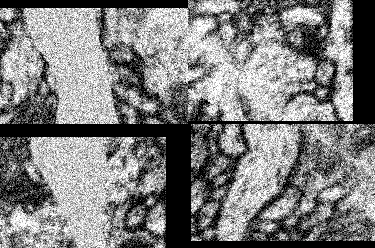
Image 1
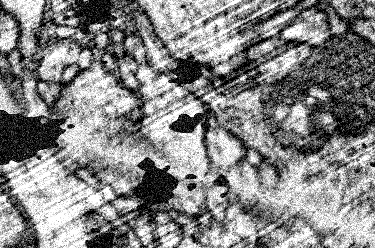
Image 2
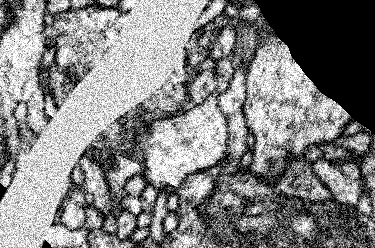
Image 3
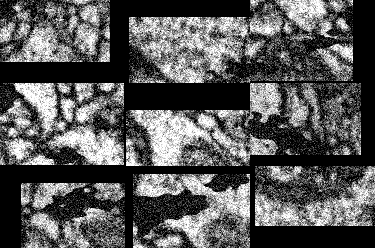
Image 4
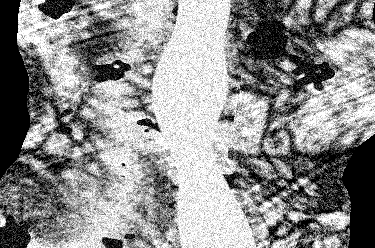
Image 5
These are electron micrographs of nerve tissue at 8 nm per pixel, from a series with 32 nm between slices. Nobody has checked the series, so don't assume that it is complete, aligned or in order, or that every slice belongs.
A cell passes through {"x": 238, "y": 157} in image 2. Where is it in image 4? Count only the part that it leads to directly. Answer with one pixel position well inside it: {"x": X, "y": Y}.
{"x": 295, "y": 113}

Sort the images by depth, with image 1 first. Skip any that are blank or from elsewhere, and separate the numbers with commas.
1, 4, 5, 3, 2

